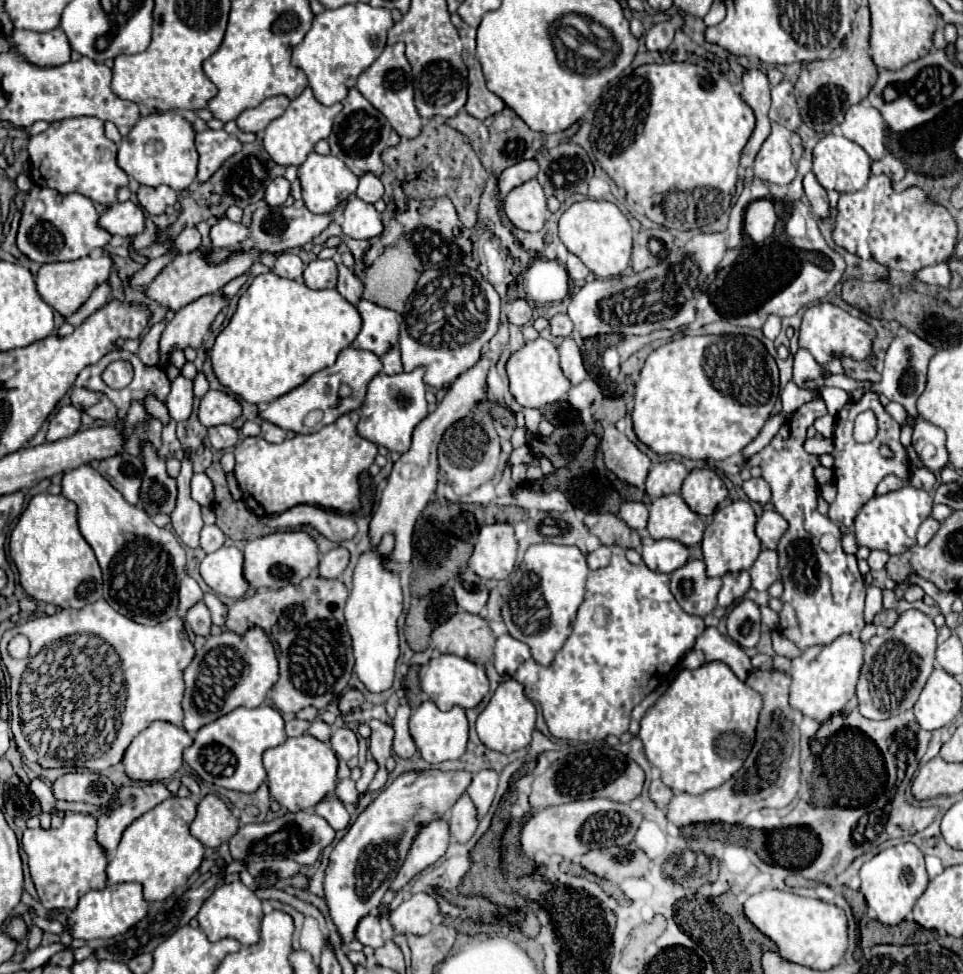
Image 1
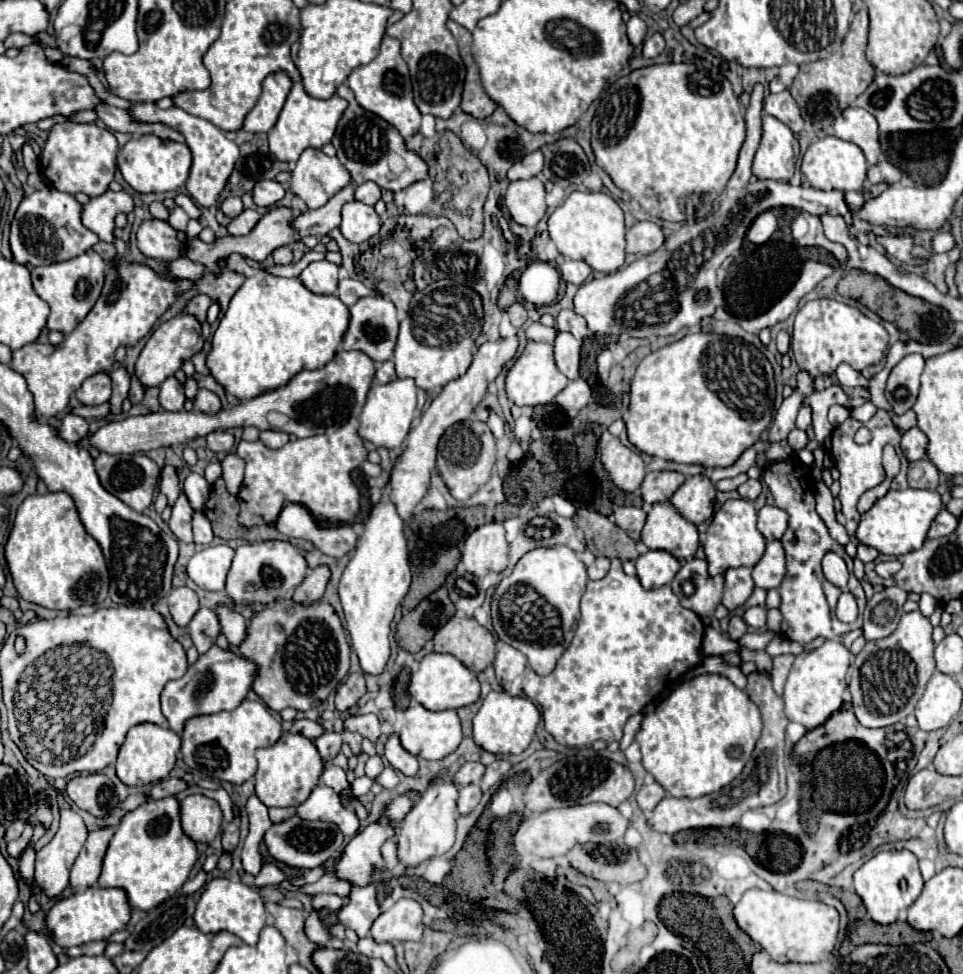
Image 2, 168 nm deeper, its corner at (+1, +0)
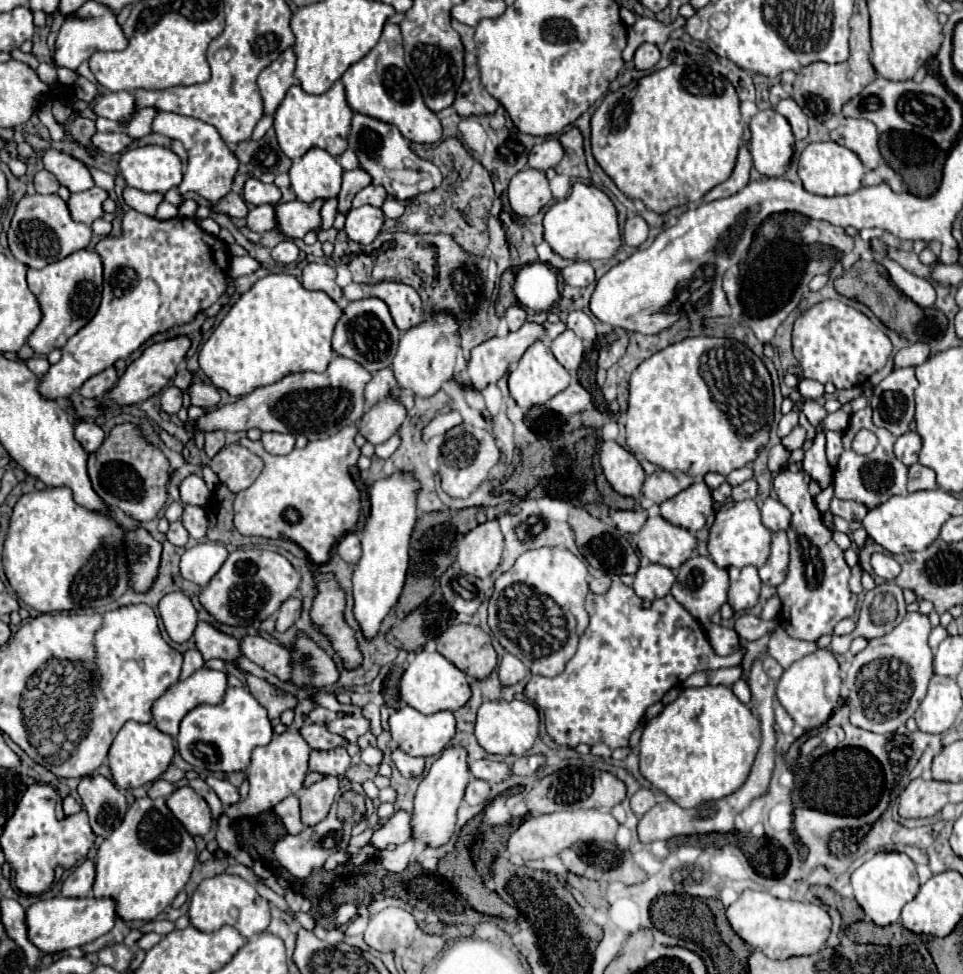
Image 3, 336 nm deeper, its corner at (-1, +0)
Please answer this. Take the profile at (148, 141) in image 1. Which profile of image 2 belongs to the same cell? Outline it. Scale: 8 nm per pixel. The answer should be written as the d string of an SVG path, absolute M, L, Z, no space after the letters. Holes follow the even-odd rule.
M154 134L132 138L130 142L126 142L124 148L120 148L120 154L118 154L118 168L124 176L124 180L136 192L180 190L188 180L190 166L192 166L192 152L184 142L162 140Z

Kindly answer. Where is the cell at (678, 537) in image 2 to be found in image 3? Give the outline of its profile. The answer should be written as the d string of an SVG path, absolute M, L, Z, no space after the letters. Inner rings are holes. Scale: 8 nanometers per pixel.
M652 516L646 520L638 532L638 550L652 564L678 570L696 546L696 538L690 530L666 522L662 516Z

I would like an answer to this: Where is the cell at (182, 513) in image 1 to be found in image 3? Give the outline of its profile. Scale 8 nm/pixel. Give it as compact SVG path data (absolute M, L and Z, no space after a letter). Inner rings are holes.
M172 522L172 524L170 524L170 530L166 532L166 538L168 538L168 542L174 544L174 546L184 546L190 536L188 536L188 532L184 530L182 522Z

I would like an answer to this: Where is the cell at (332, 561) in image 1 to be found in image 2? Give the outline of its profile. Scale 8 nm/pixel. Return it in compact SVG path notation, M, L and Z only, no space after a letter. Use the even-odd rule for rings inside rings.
M326 564L310 568L304 582L296 588L294 600L302 602L302 604L310 604L310 602L320 600L330 578L332 578L332 572L330 572L330 566L326 566Z

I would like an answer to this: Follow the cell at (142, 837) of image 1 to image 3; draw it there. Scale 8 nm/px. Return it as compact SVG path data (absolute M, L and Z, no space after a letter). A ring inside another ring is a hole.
M148 796L140 798L128 808L122 824L100 844L96 852L96 880L92 886L94 898L116 900L116 914L126 922L152 922L186 886L196 860L196 844L168 810L166 800Z

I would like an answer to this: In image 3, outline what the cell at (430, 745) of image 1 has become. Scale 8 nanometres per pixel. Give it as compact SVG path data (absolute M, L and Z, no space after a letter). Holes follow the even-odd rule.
M402 706L390 714L390 734L394 744L410 756L436 756L444 746L452 740L456 730L456 718L452 712L436 712L436 714L420 714L410 706Z

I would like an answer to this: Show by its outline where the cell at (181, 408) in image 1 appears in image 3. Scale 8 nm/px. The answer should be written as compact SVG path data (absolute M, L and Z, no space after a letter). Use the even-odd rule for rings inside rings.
M170 386L162 392L162 410L166 414L176 414L180 408L182 408L182 390L178 390L176 386Z

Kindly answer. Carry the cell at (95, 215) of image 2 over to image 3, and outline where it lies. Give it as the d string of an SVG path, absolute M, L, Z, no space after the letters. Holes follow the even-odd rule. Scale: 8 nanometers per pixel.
M94 186L86 192L78 192L78 194L70 194L68 198L68 210L74 222L84 222L84 224L92 224L96 218L104 216L102 210L102 202L108 198L106 190Z

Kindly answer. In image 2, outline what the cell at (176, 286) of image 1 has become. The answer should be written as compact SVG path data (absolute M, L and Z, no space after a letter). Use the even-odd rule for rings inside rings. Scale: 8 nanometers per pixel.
M280 206L280 208L272 210L272 212L266 212L258 220L258 224L250 230L250 234L246 234L246 236L224 236L222 238L216 238L212 244L206 244L206 242L202 242L198 238L196 240L190 240L186 244L186 256L192 262L202 264L206 268L206 272L210 272L214 276L218 276L222 272L222 268L220 268L218 262L220 260L226 260L230 254L240 254L242 258L248 258L248 260L254 260L254 262L264 262L266 256L270 256L276 248L288 246L288 244L292 244L292 242L298 240L298 234L294 234L294 230L290 230L290 226L288 226L290 218L292 218L290 208Z

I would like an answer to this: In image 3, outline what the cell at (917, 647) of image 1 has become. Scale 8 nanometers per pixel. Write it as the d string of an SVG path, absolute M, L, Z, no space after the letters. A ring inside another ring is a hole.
M910 612L904 620L886 636L868 640L868 646L854 656L846 674L846 686L850 688L848 706L850 722L862 730L888 734L916 712L924 700L928 680L932 678L932 650L928 646L930 622L920 612Z

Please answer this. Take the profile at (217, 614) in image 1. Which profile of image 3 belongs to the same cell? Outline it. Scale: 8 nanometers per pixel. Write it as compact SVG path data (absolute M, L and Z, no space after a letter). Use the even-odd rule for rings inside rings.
M248 636L242 640L242 654L280 680L292 680L292 658L284 646L268 642L262 636Z

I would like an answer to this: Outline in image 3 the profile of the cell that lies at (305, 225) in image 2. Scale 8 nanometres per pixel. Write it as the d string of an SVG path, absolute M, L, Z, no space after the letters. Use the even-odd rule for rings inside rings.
M364 168L346 170L342 174L342 190L338 194L338 212L346 214L350 210L350 202L356 196L356 192L366 188L370 182L372 182L372 176Z

